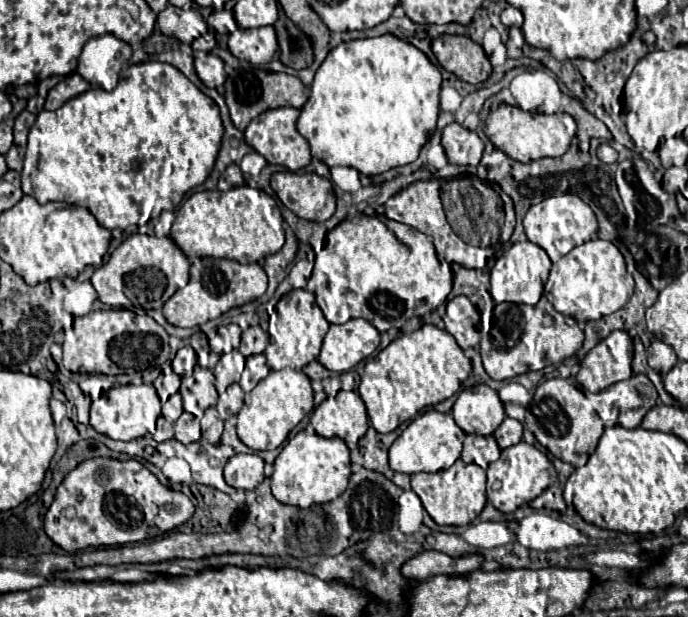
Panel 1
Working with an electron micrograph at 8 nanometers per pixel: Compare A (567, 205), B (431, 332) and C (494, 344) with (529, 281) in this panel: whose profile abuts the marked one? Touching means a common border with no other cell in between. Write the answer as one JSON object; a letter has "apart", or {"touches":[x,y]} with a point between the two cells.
{"A":{"touches":[542,248]},"B":"apart","C":{"touches":[520,303]}}

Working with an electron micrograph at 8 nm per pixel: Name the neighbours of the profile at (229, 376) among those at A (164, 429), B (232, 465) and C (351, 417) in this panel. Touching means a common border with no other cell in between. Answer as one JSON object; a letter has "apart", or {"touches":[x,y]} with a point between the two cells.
{"A":"apart","B":"apart","C":"apart"}

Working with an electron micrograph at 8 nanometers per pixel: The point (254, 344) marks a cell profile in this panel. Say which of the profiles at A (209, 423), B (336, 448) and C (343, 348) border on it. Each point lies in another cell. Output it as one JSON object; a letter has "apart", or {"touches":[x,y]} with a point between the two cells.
{"A":"apart","B":"apart","C":"apart"}

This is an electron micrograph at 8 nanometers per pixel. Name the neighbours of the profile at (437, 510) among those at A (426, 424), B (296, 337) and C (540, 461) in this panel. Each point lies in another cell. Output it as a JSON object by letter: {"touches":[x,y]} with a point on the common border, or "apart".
{"A":{"touches":[437,470]},"B":"apart","C":{"touches":[485,486]}}

